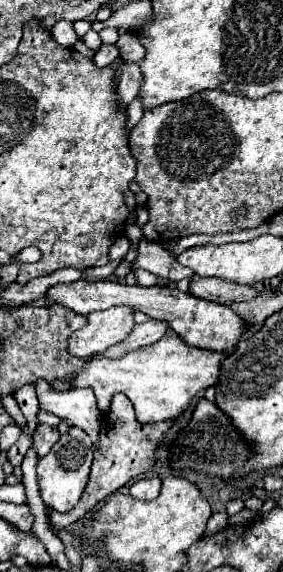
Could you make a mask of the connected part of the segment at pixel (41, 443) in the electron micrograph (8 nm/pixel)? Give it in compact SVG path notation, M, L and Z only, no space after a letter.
M39 424L37 430L35 430L35 436L33 436L33 438L35 438L37 454L39 454L39 456L45 456L45 454L49 454L51 446L59 440L59 432L57 432L57 428L53 428L53 426Z

